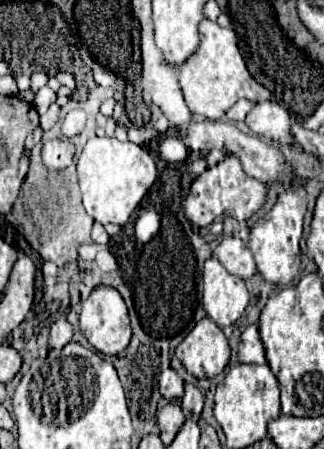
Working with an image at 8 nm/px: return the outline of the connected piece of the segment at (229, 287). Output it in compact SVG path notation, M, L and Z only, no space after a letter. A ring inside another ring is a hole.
M207 259L203 268L204 289L201 304L219 327L233 325L245 311L249 293L245 281L227 273L227 269L215 259Z

